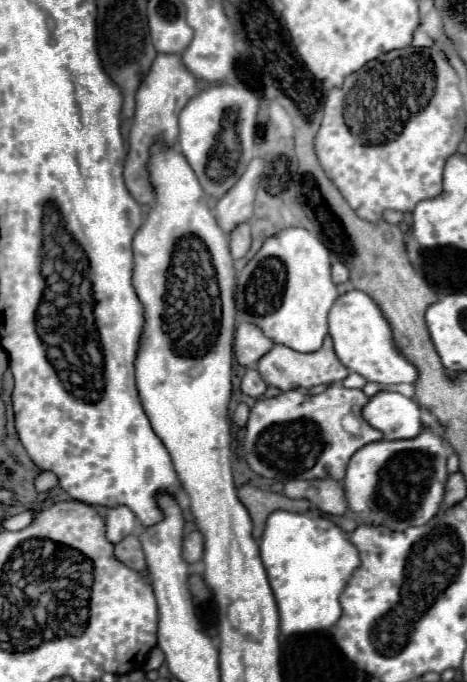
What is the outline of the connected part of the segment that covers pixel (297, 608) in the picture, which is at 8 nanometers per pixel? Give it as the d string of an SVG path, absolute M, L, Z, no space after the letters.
M275 511L269 515L265 531L261 535L259 553L263 565L267 569L267 577L279 607L281 617L281 633L295 635L295 633L311 633L321 631L337 623L341 617L339 595L343 593L347 579L359 567L359 551L349 541L347 533L343 533L329 517L325 515L311 515L311 513L289 513L289 511Z

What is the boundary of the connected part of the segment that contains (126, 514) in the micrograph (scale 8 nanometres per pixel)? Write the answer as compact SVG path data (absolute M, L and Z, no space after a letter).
M125 505L111 507L107 513L107 539L111 543L119 543L125 535L133 533L137 527L137 517Z

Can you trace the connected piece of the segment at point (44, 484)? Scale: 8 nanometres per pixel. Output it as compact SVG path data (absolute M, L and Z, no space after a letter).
M43 471L37 479L35 479L35 487L39 493L47 493L51 489L55 489L59 485L59 479L51 473L51 471Z

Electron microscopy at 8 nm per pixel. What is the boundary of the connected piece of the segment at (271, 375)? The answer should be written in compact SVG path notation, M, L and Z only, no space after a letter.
M327 337L323 347L319 351L315 351L315 353L297 353L297 351L293 351L289 347L275 345L255 367L259 369L259 373L263 375L267 385L279 387L281 391L311 389L315 385L327 385L327 383L333 383L333 381L343 381L349 375L349 369L337 359L337 355L333 351L331 337Z

